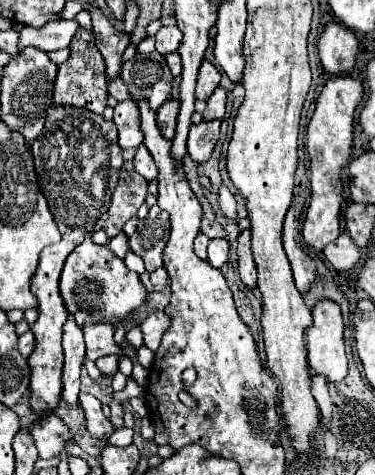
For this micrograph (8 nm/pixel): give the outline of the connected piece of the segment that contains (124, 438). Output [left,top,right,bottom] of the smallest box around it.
[108,428,132,446]

